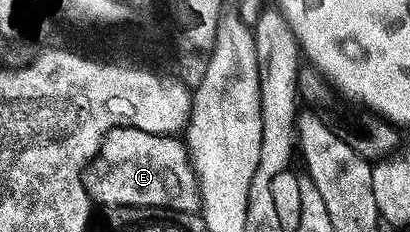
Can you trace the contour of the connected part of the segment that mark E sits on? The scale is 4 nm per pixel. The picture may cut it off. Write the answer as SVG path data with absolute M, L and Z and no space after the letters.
M114 126L107 132L82 176L82 183L99 207L153 206L160 210L183 210L186 214L198 214L202 209L185 141L131 126Z

